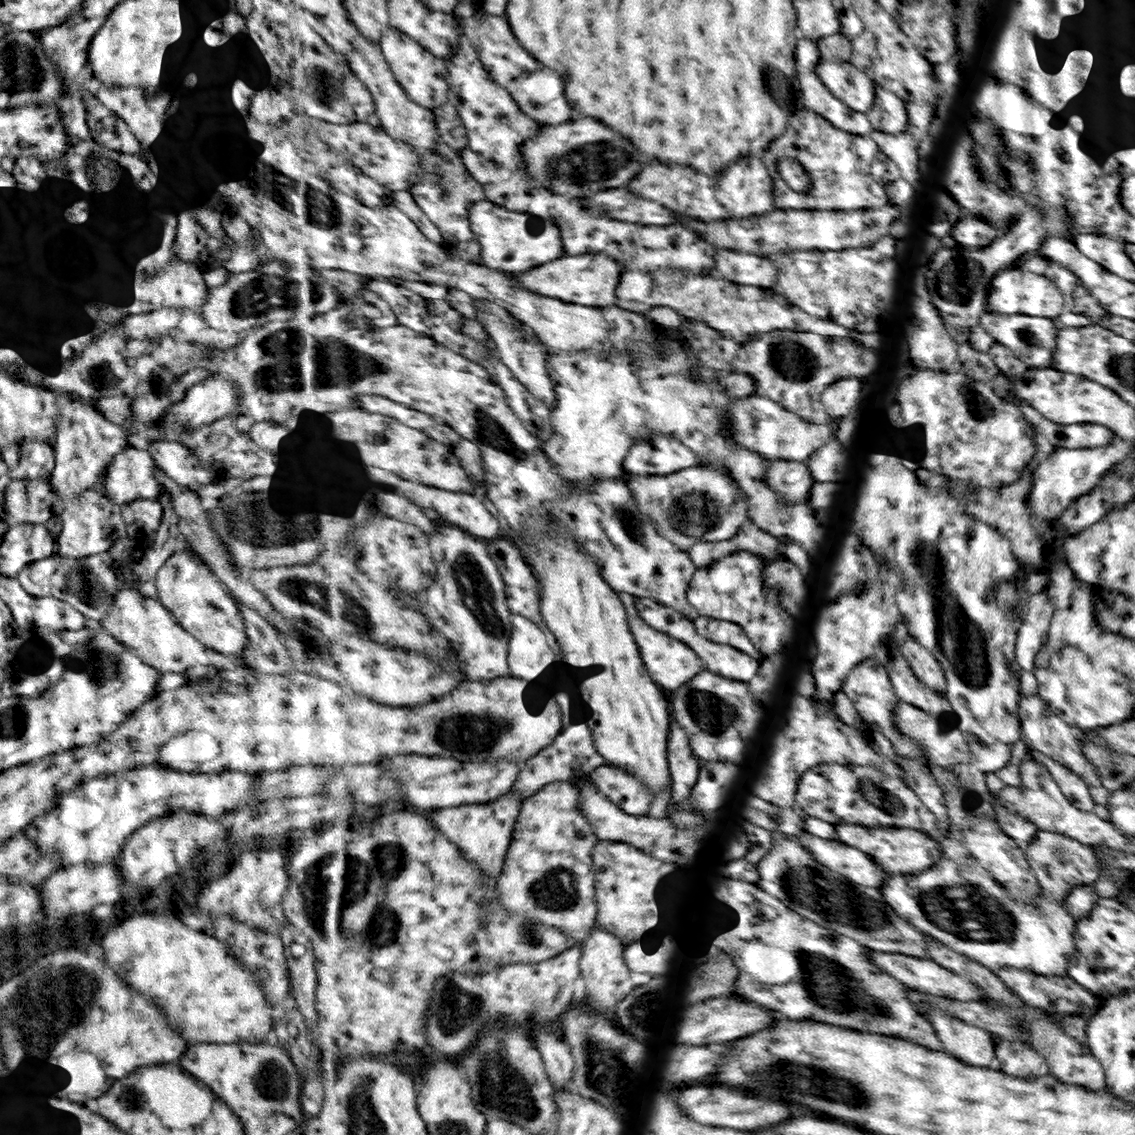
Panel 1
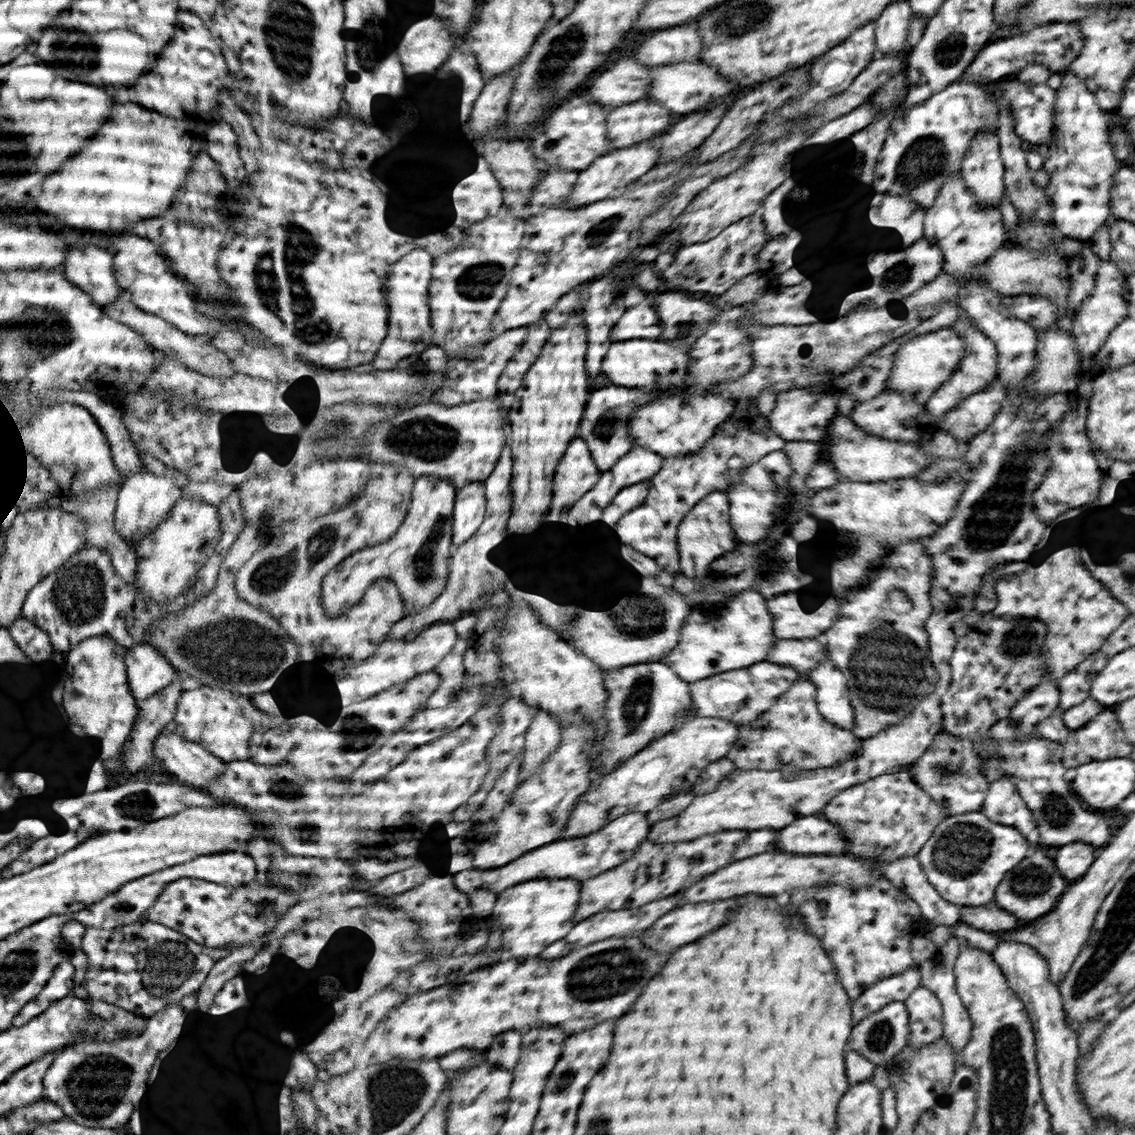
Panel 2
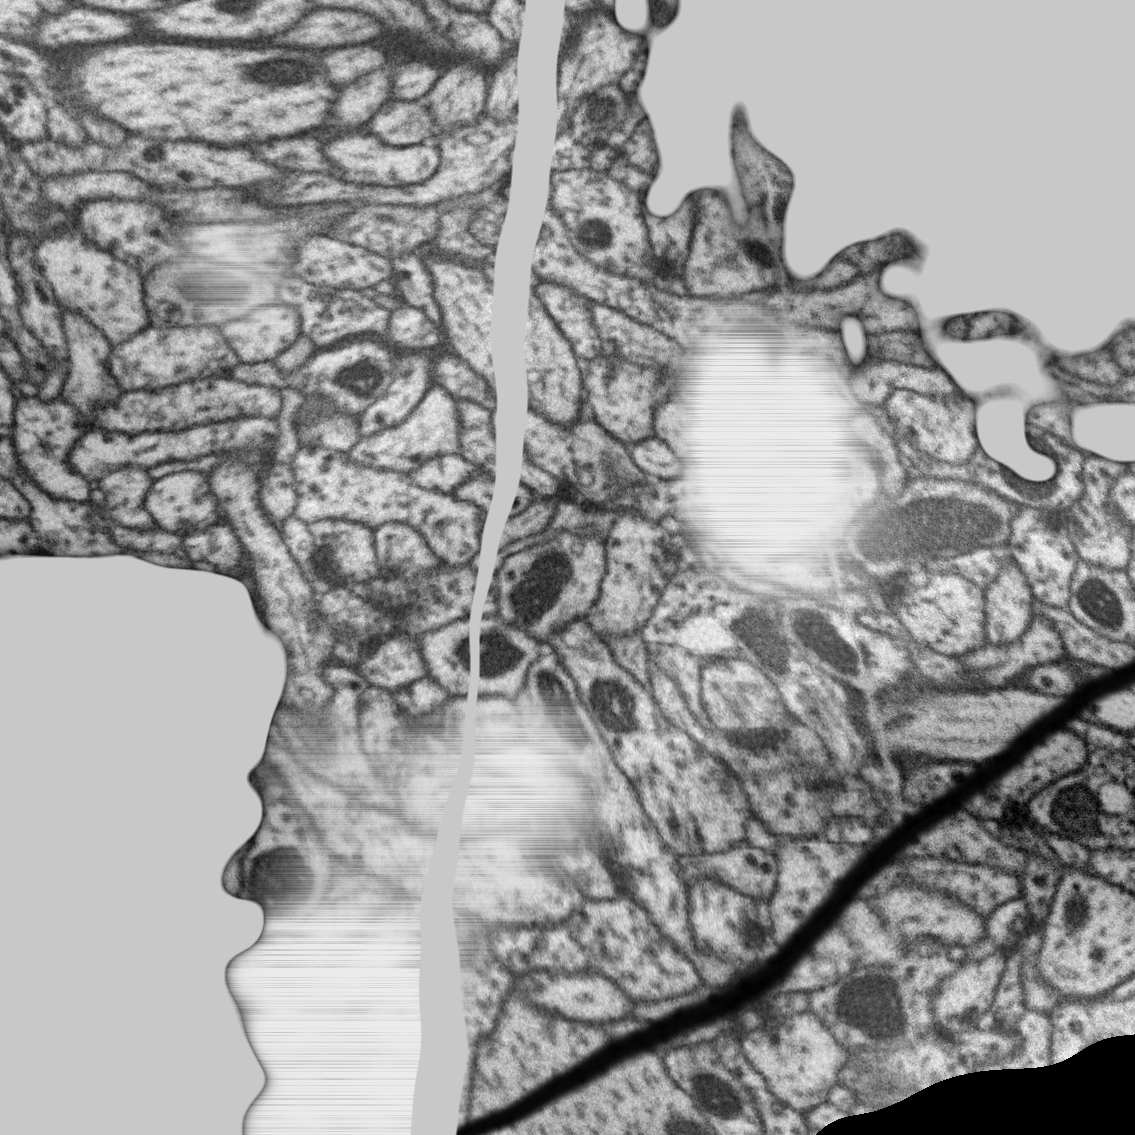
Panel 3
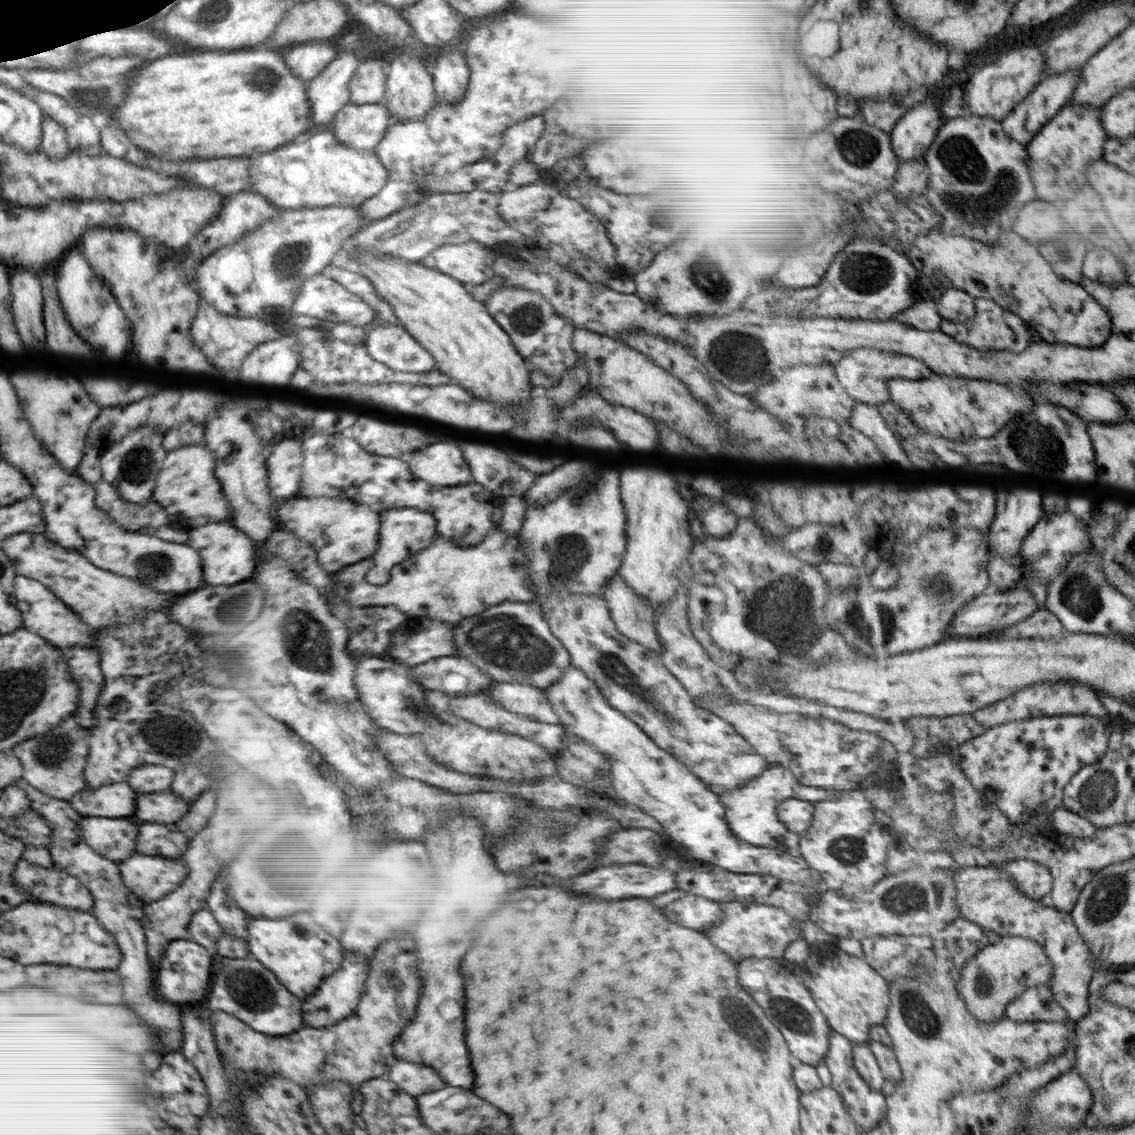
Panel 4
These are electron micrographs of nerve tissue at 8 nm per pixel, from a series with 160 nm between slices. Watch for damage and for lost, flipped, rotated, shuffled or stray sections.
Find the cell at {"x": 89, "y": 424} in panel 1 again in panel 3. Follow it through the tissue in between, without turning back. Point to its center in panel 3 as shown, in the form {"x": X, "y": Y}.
{"x": 1043, "y": 548}

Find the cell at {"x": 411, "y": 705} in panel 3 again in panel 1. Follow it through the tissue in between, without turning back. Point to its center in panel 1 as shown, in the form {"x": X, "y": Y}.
{"x": 833, "y": 462}

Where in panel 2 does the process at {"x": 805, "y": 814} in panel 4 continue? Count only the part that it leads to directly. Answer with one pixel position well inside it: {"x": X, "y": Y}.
{"x": 586, "y": 856}

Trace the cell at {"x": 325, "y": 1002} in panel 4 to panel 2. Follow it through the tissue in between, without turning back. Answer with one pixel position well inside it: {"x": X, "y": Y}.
{"x": 992, "y": 918}

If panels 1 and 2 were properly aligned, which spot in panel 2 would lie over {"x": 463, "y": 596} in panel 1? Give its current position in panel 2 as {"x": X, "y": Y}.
{"x": 419, "y": 566}

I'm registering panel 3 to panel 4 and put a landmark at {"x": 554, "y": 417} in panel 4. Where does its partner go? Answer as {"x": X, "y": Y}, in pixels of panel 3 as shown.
{"x": 582, "y": 385}

